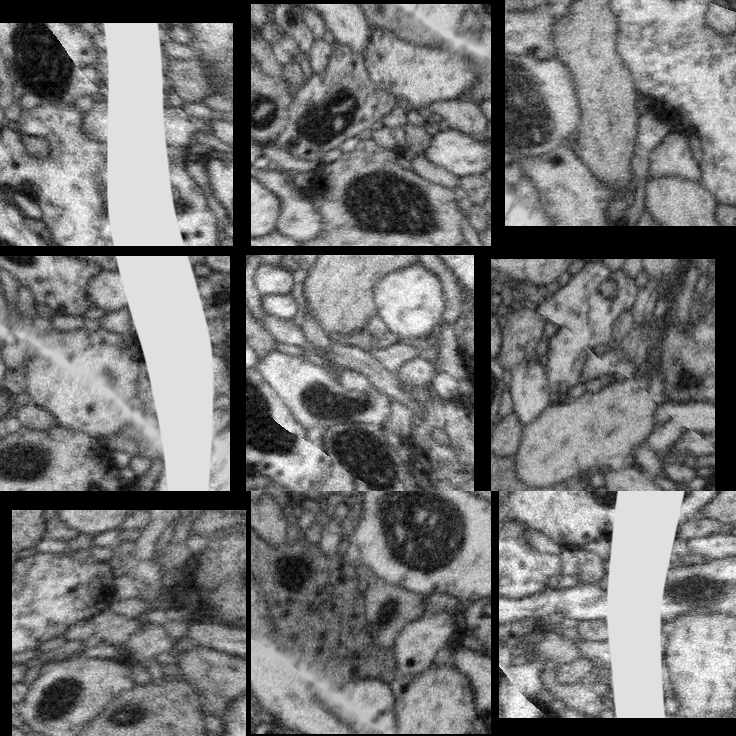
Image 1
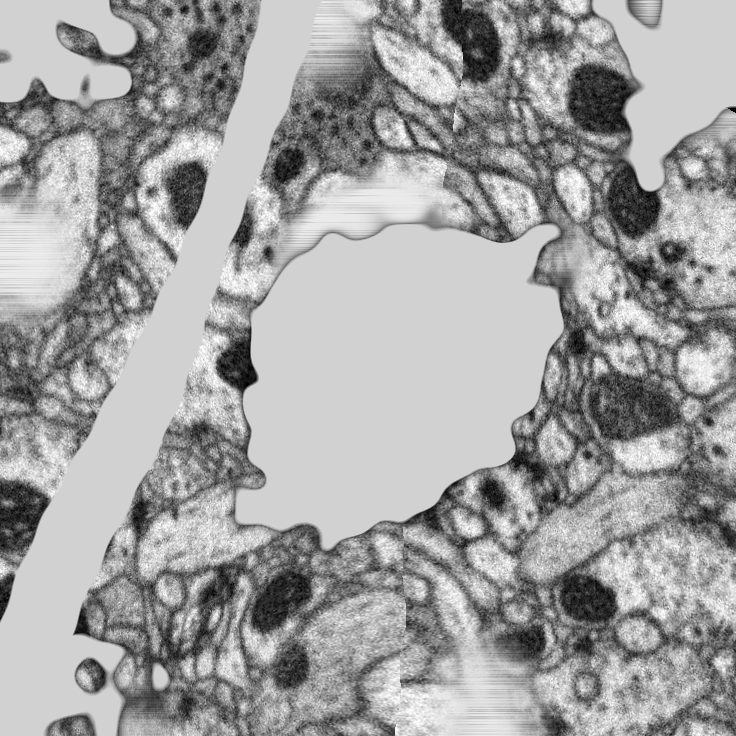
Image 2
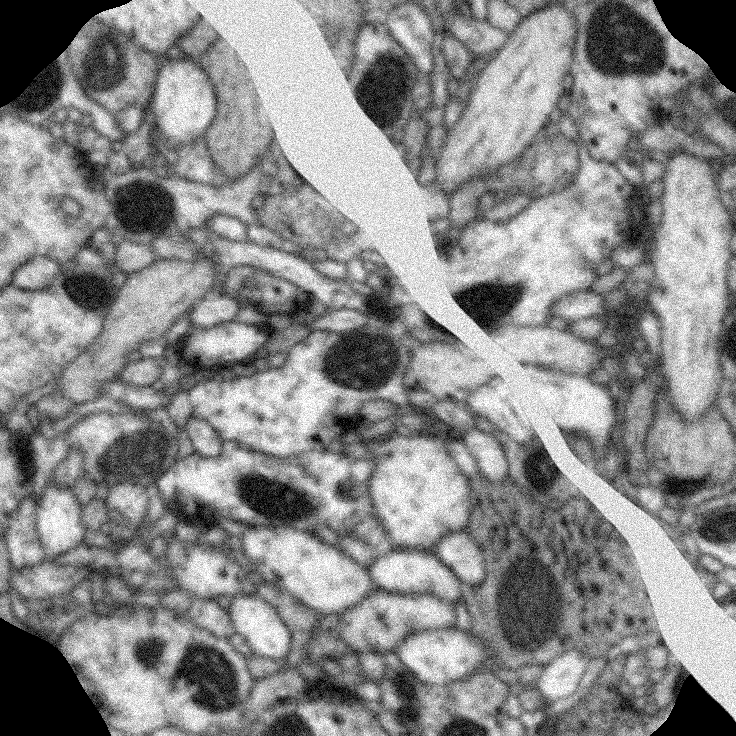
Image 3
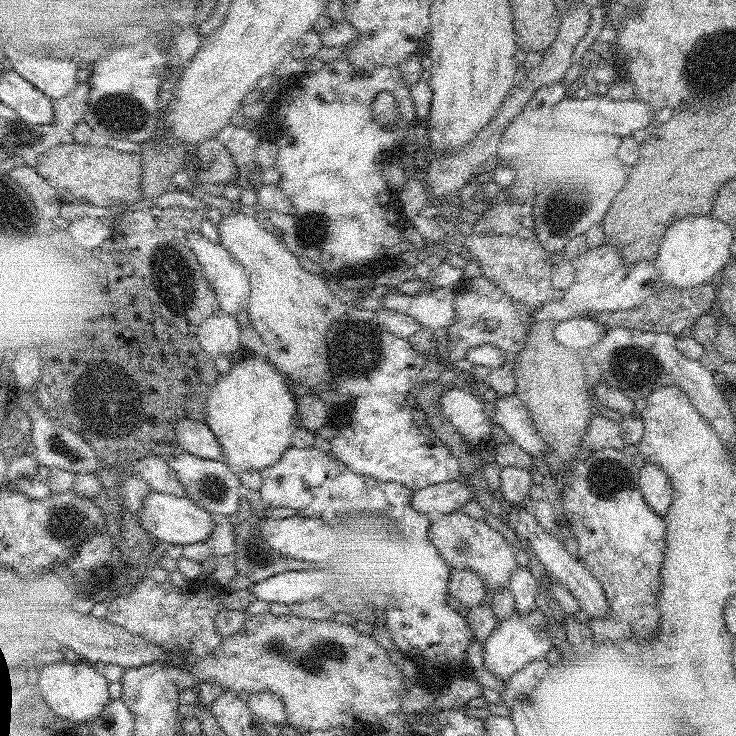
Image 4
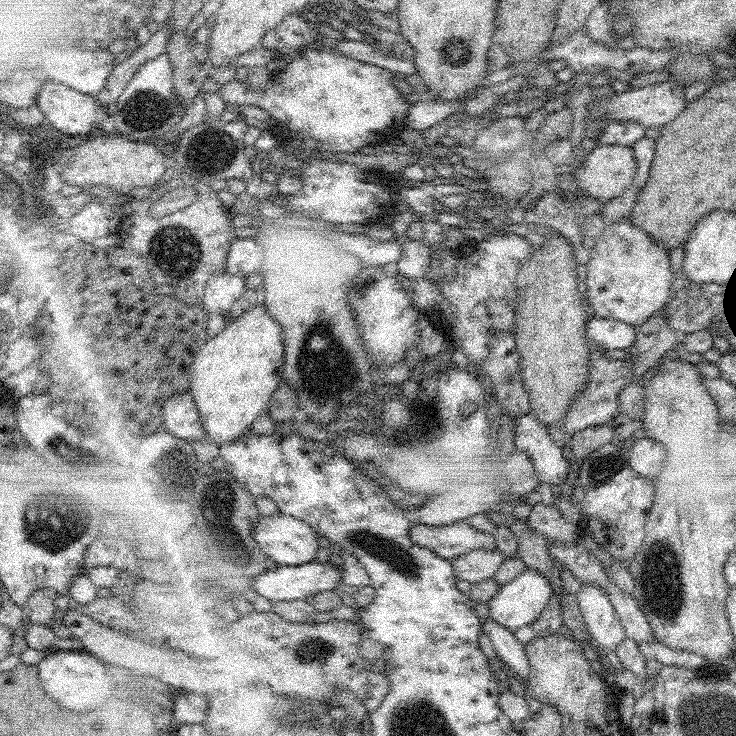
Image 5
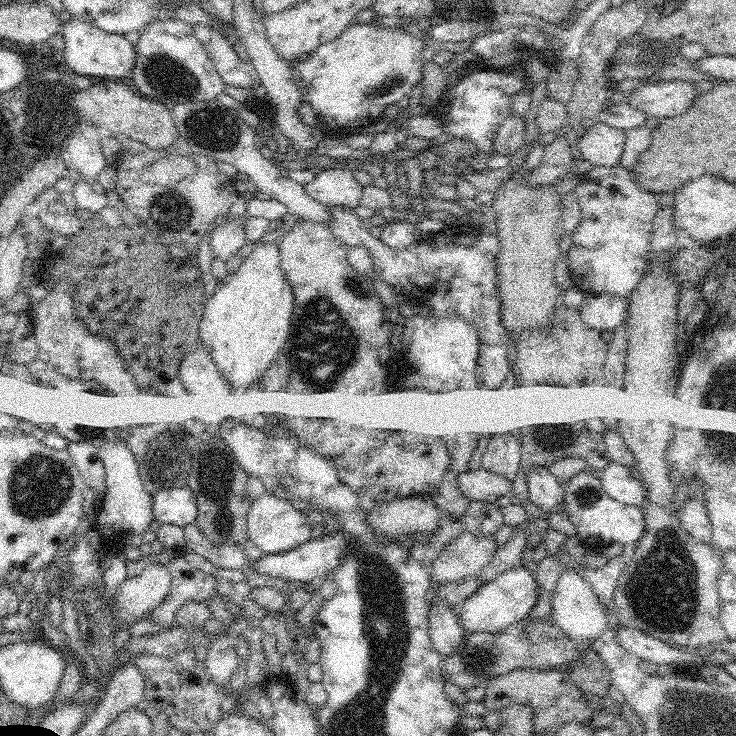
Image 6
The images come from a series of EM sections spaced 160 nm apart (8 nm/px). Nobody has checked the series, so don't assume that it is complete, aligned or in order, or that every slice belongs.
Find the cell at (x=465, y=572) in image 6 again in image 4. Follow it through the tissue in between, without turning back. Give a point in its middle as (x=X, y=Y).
(x=468, y=589)

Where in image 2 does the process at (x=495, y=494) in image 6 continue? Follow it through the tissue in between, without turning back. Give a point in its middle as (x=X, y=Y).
(x=551, y=366)

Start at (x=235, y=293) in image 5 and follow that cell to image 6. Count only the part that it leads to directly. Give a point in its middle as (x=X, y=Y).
(x=229, y=239)

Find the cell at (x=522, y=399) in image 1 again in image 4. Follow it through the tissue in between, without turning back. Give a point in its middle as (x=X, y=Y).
(x=54, y=78)

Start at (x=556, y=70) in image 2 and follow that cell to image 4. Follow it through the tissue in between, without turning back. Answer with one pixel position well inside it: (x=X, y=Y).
(x=181, y=618)

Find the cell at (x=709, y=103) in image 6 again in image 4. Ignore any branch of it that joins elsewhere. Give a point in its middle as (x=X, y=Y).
(x=681, y=165)

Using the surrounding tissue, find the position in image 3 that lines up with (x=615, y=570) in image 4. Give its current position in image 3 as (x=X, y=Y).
(x=31, y=348)

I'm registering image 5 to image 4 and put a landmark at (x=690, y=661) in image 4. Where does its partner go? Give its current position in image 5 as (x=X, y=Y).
(x=682, y=623)

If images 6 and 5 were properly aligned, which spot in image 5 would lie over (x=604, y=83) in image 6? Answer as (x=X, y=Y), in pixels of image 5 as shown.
(x=615, y=88)

